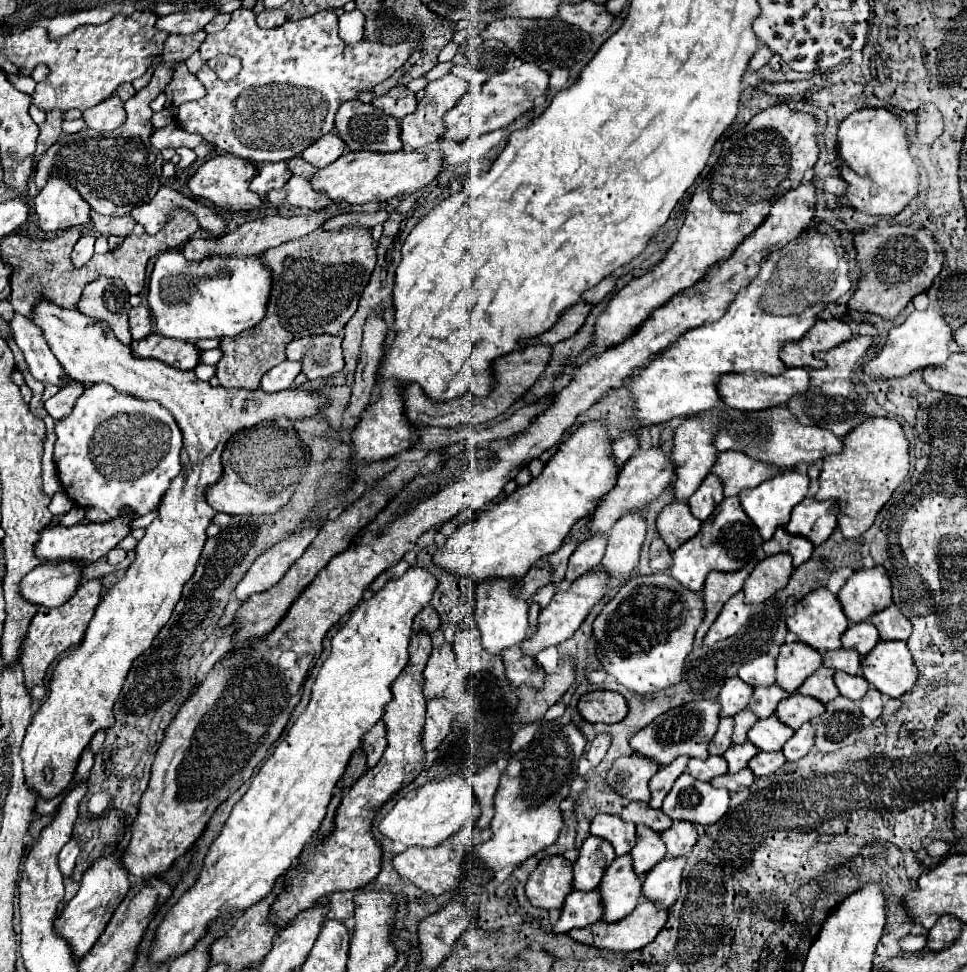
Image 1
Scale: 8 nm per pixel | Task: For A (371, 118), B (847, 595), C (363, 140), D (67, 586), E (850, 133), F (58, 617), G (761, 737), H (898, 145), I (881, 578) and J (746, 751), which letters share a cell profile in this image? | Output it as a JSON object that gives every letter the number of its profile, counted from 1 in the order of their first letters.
{"A":1,"B":2,"C":1,"D":3,"E":4,"F":5,"G":6,"H":4,"I":2,"J":7}

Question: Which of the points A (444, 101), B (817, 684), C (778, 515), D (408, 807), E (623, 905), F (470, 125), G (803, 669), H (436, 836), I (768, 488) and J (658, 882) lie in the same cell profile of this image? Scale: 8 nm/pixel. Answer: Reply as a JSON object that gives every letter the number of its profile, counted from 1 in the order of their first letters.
{"A":1,"B":2,"C":3,"D":4,"E":5,"F":6,"G":7,"H":4,"I":3,"J":8}

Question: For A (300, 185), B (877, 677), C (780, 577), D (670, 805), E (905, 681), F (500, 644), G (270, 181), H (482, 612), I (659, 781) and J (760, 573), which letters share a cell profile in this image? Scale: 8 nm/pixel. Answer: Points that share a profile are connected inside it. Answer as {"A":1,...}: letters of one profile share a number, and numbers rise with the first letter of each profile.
{"A":1,"B":2,"C":3,"D":4,"E":2,"F":5,"G":6,"H":5,"I":7,"J":3}

